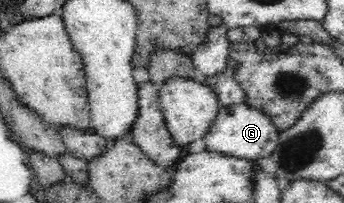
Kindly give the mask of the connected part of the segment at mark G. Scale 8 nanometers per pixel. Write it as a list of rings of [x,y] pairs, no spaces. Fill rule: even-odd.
[[[243,101],[233,105],[220,106],[209,131],[202,139],[207,150],[256,160],[267,157],[275,151],[279,132],[279,128],[273,124],[273,118],[261,106],[251,106]]]

